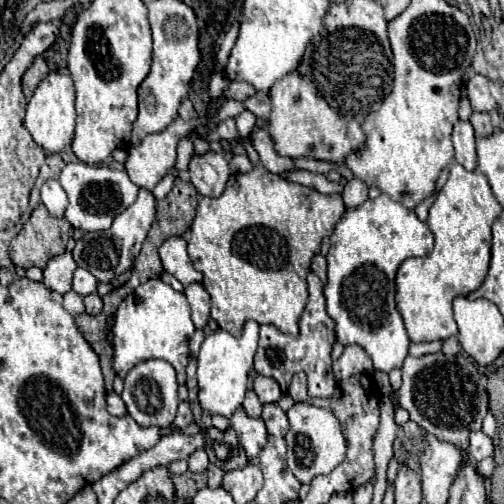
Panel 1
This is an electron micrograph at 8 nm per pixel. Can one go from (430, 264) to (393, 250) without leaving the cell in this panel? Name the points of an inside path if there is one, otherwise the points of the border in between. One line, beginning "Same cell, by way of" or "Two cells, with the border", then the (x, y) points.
Two cells, with the border (411, 342), (404, 319), (396, 306), (396, 274), (404, 260), (411, 257), (425, 256), (433, 250), (435, 238), (426, 223)

